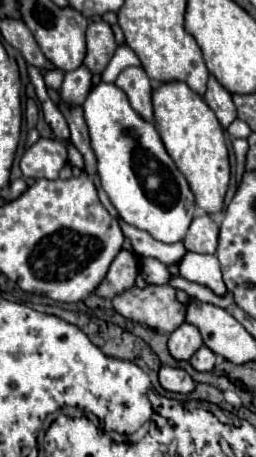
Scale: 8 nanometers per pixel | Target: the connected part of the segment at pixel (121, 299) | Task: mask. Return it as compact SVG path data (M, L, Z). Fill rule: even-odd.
M134 285L132 289L116 295L112 299L112 305L126 319L132 319L136 323L144 323L150 329L156 329L160 333L172 333L174 329L178 329L178 325L182 325L182 321L186 321L186 305L182 305L176 299L176 289L170 285L146 285L144 289L138 289Z

